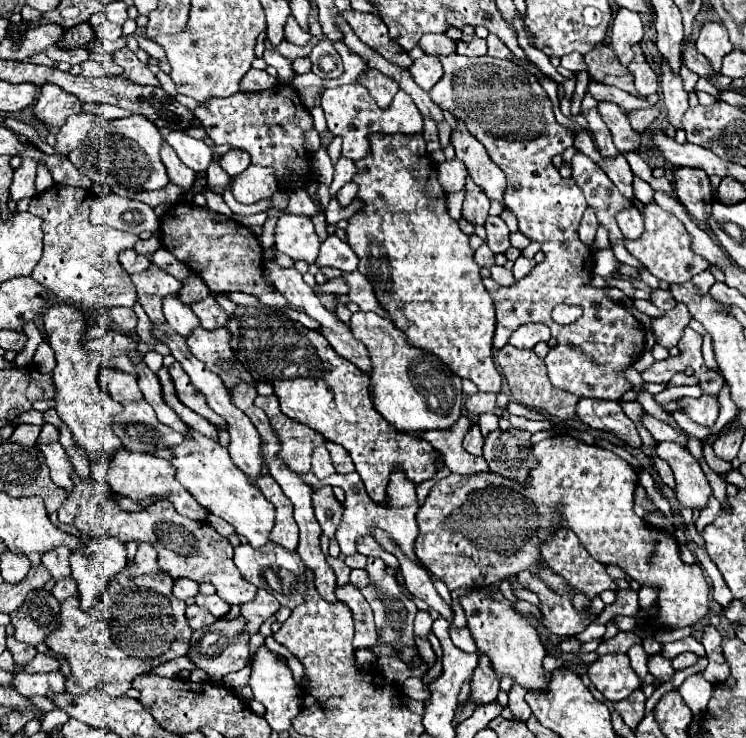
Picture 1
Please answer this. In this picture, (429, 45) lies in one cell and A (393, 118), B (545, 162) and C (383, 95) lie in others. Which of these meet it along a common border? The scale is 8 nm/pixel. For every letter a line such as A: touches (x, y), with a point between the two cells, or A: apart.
A: apart
B: touches (447, 55)
C: apart

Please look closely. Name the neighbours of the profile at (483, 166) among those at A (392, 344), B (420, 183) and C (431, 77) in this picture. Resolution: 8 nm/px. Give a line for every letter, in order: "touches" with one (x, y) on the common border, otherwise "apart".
A: apart
B: apart
C: apart

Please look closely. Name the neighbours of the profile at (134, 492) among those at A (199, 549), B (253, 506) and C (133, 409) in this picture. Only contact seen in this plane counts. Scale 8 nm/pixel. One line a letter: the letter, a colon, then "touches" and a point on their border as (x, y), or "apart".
A: touches (182, 514)
B: touches (187, 490)
C: touches (136, 451)

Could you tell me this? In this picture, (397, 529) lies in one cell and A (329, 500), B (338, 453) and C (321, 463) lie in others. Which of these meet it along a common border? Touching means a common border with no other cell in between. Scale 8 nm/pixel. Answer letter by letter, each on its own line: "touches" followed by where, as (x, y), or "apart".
A: touches (338, 526)
B: touches (344, 473)
C: touches (319, 478)

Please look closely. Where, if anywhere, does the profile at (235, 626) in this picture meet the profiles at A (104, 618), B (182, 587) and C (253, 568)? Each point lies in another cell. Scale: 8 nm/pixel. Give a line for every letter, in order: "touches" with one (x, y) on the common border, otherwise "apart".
A: touches (190, 642)
B: apart
C: apart

